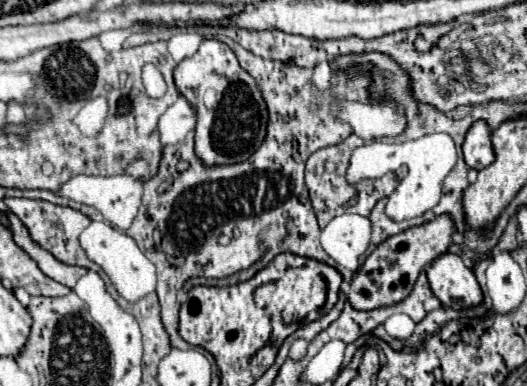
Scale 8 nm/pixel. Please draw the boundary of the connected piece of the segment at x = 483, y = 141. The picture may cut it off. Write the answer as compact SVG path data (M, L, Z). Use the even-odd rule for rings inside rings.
M484 120L474 122L474 126L468 130L464 140L464 160L470 168L482 170L492 160L496 160L496 154L492 152L492 130Z

